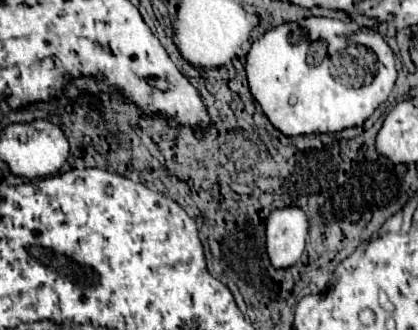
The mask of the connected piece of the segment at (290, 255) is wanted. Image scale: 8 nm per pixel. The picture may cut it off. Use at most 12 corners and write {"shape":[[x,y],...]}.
{"shape":[[277,209],[267,221],[267,255],[291,267],[305,249],[307,217]]}

